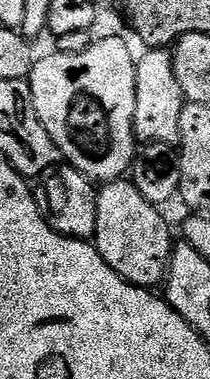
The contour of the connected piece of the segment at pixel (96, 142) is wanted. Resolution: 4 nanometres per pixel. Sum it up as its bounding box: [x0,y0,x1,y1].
[28,37,139,183]

